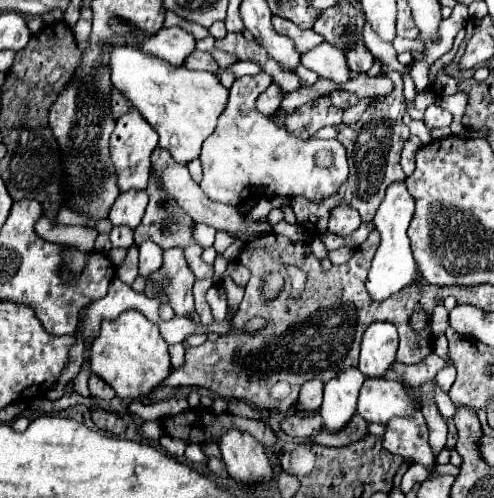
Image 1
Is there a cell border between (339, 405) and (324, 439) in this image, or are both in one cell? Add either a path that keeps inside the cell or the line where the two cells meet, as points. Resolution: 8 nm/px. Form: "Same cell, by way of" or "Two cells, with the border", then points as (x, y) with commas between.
Two cells, with the border (325, 427), (328, 429), (328, 432), (330, 434), (340, 433), (340, 430), (343, 430), (344, 426), (347, 426), (357, 413)

